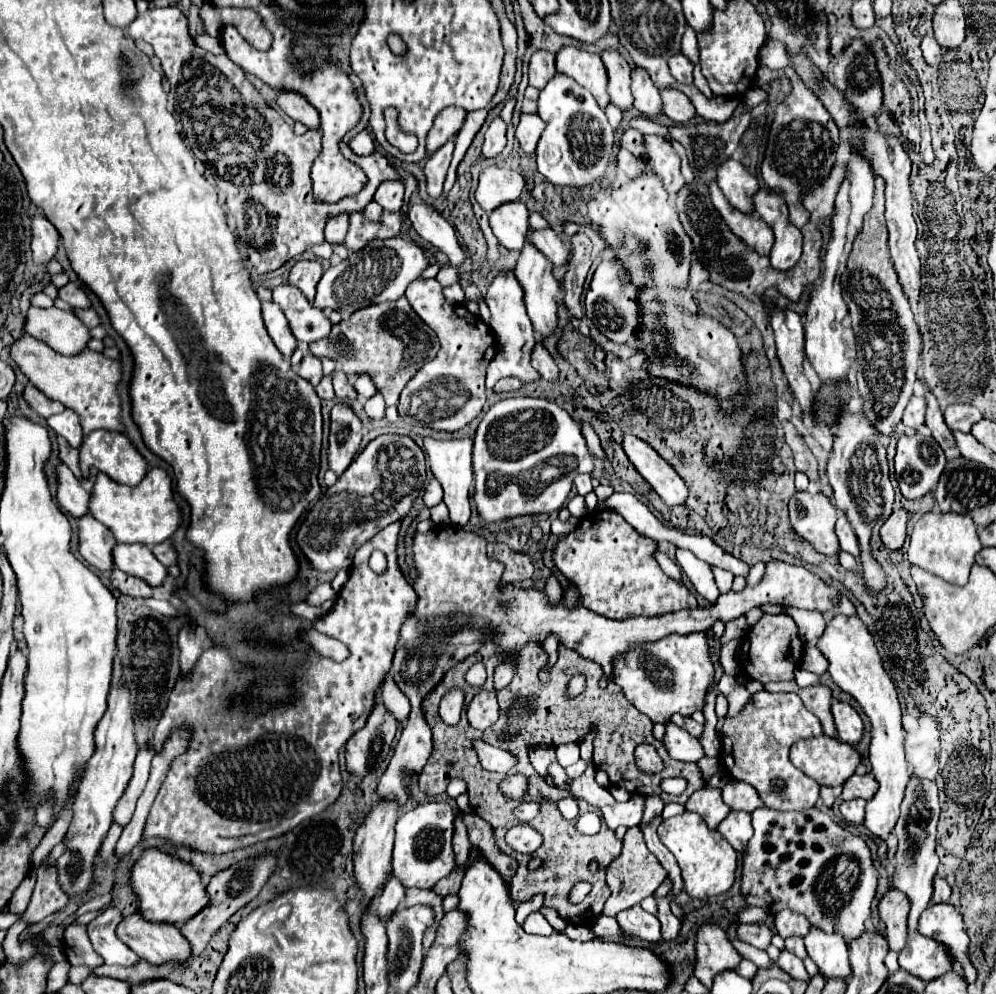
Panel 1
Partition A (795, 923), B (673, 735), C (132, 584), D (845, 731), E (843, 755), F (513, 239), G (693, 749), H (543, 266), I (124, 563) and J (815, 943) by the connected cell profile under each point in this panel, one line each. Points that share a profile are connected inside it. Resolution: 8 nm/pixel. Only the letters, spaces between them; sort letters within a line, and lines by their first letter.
A
B G
C
D
E
F
H
I
J

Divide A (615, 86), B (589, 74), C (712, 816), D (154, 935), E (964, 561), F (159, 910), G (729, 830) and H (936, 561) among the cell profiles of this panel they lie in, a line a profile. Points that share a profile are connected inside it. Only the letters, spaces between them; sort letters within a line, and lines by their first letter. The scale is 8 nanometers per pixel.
A
B
C
D
E H
F
G

